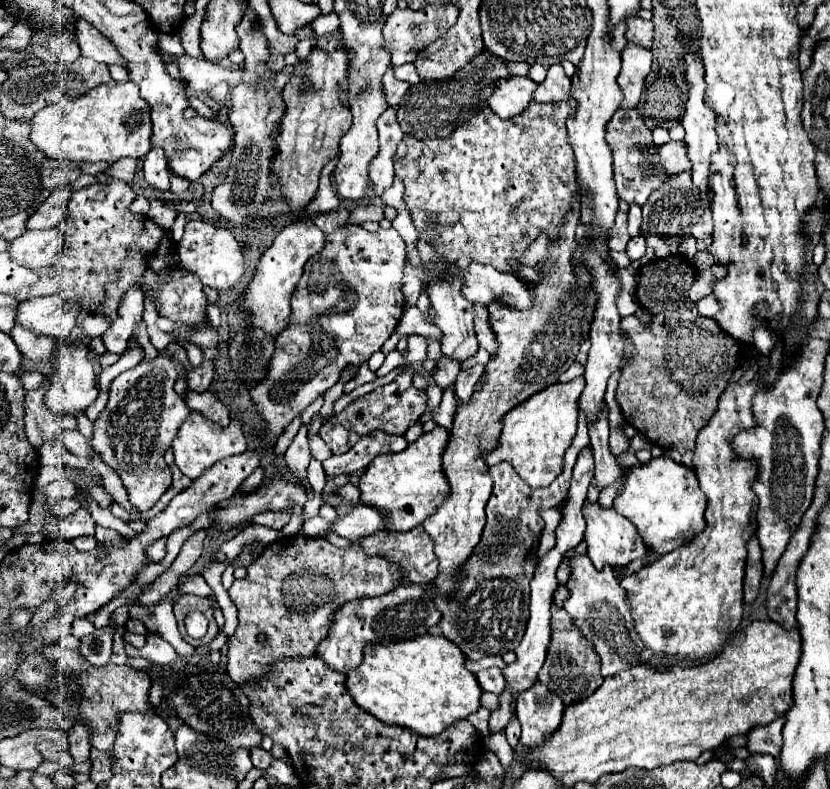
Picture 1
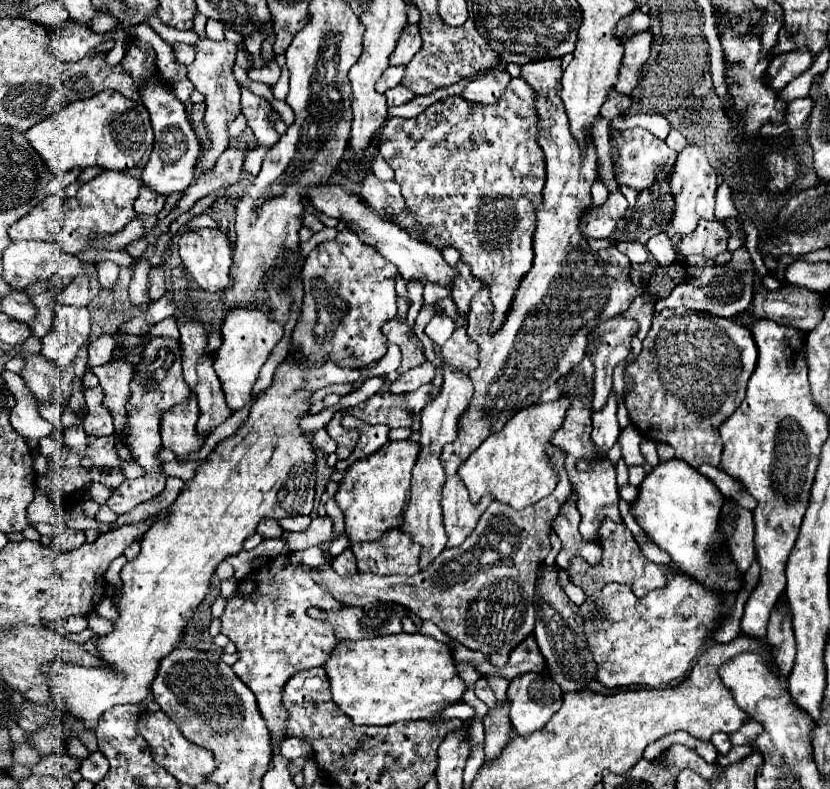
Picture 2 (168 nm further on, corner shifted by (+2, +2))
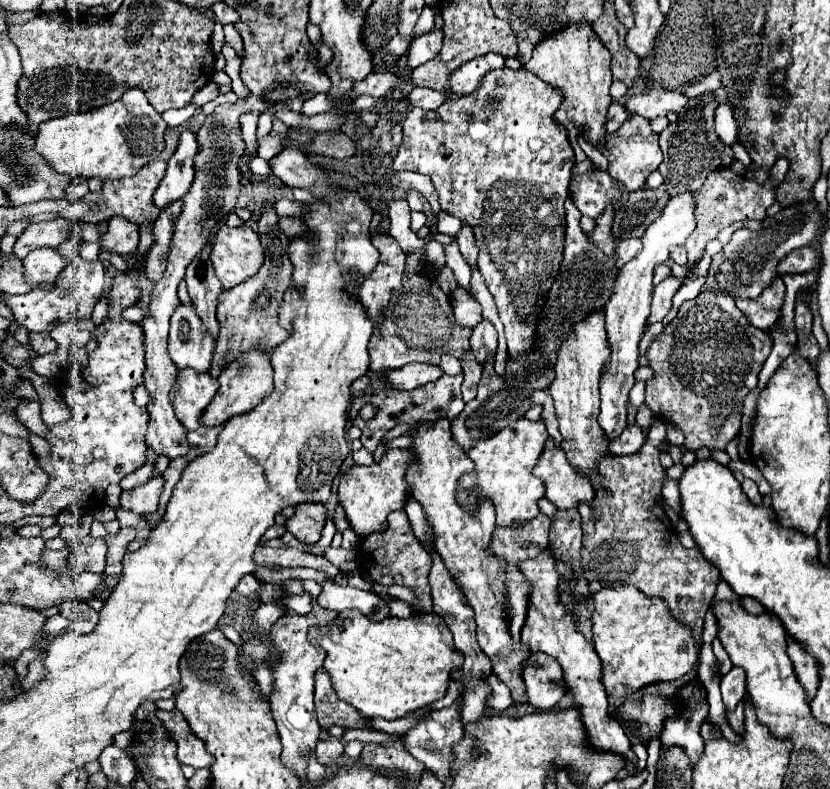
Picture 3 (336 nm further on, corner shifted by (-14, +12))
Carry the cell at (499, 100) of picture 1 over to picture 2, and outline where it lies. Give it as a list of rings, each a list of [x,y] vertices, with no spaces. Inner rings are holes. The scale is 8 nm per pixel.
[[[486,71],[474,81],[470,81],[460,93],[462,99],[476,103],[494,103],[510,83],[510,75],[506,71]]]

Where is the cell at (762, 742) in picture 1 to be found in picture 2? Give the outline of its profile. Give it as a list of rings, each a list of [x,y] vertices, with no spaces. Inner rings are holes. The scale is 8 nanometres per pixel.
[[[748,719],[748,721],[744,721],[744,725],[738,731],[730,733],[730,743],[732,745],[754,745],[754,739],[758,737],[760,731],[762,731],[762,725]]]

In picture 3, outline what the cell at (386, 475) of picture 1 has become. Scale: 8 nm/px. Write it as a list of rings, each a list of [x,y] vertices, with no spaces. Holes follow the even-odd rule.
[[[388,449],[386,455],[380,459],[380,463],[352,465],[342,475],[340,487],[338,487],[338,499],[346,509],[352,529],[360,537],[366,537],[374,531],[384,531],[388,527],[386,517],[396,509],[404,509],[412,493],[410,483],[406,481],[406,471],[412,463],[416,463],[414,459],[416,455],[410,449]]]

